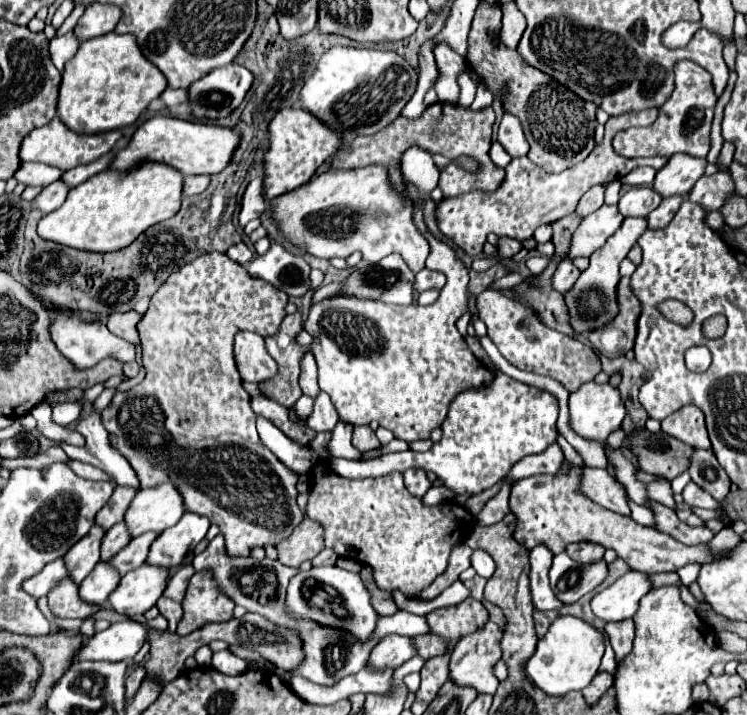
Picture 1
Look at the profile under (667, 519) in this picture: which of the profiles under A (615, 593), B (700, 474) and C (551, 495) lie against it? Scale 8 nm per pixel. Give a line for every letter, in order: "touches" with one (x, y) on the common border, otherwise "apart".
A: apart
B: apart
C: touches (676, 539)

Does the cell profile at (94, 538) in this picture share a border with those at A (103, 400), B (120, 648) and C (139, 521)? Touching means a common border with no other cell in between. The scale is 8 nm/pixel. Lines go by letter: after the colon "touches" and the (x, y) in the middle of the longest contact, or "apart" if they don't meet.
A: apart
B: apart
C: apart

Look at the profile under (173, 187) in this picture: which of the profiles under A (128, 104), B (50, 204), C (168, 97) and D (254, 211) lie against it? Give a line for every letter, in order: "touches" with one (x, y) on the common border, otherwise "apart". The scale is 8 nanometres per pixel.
A: apart
B: touches (59, 206)
C: apart
D: apart

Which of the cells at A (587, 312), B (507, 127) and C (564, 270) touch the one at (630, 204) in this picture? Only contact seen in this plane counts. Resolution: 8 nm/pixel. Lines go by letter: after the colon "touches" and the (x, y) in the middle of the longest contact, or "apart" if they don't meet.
A: touches (635, 216)
B: apart
C: apart

